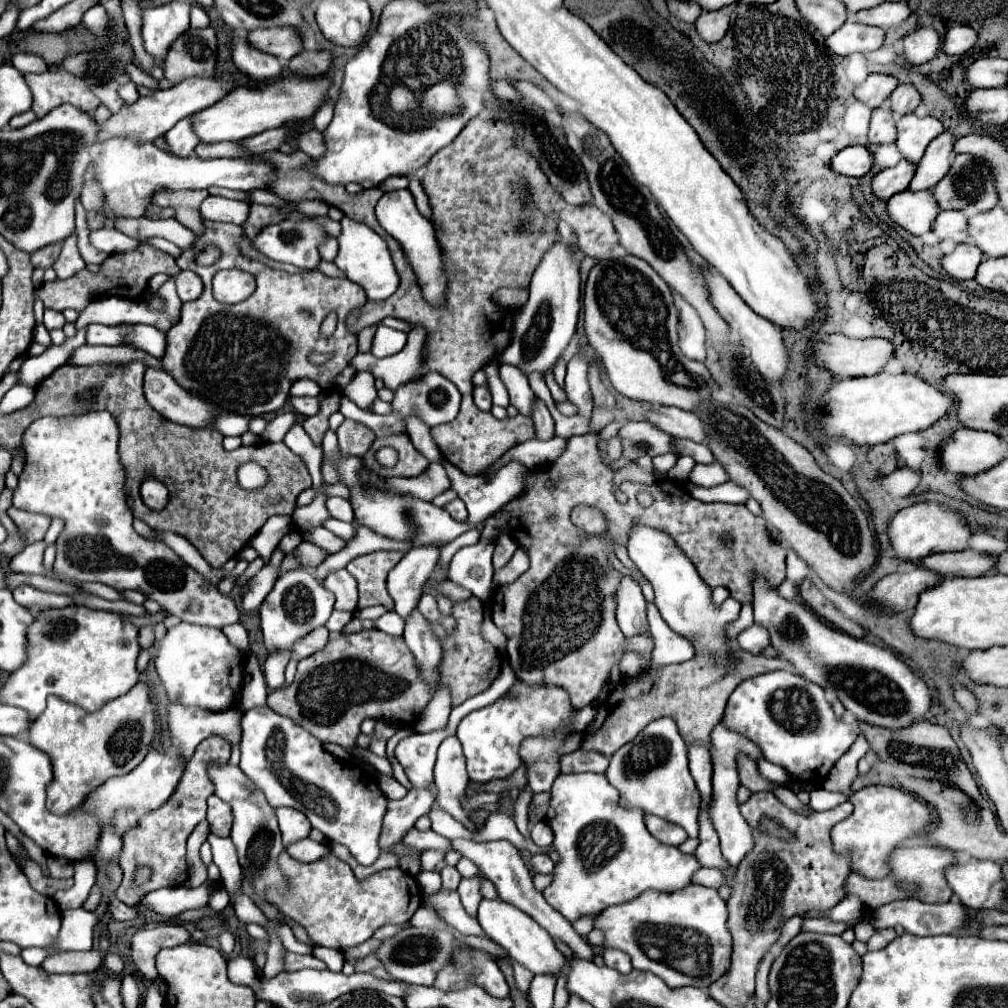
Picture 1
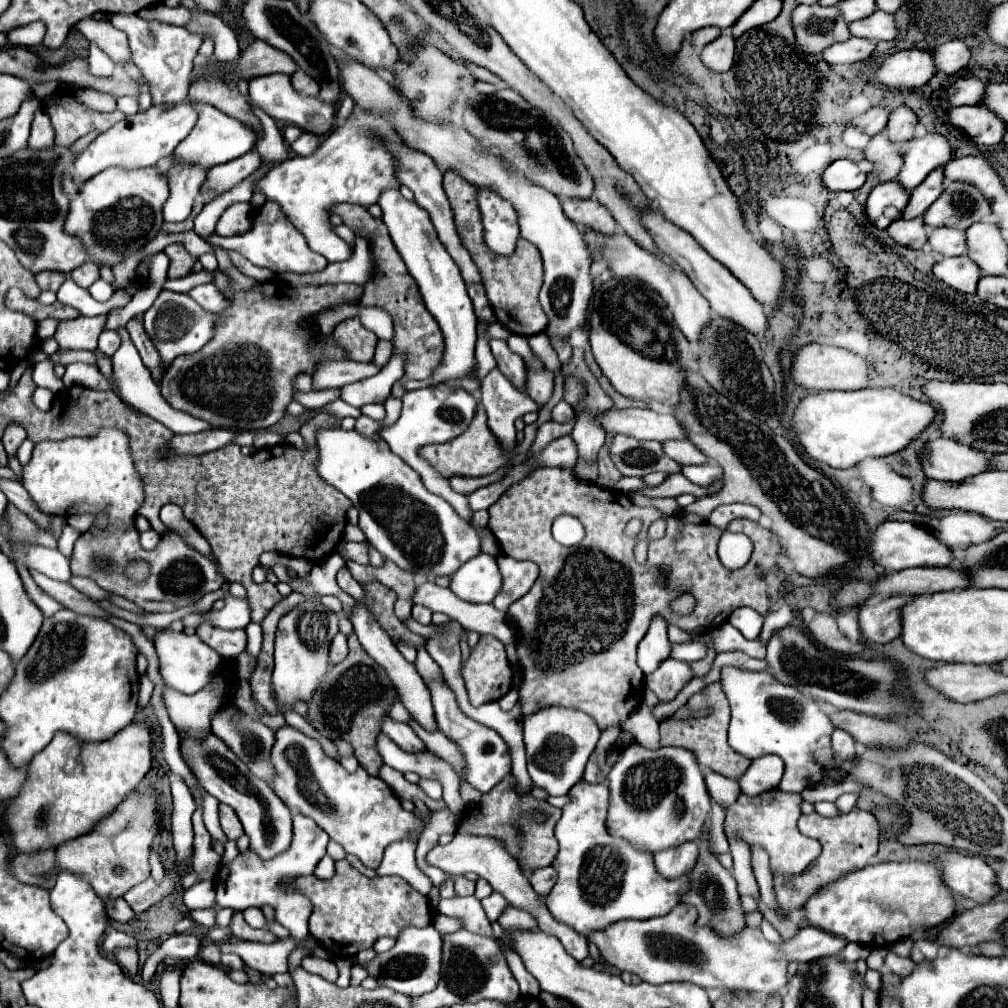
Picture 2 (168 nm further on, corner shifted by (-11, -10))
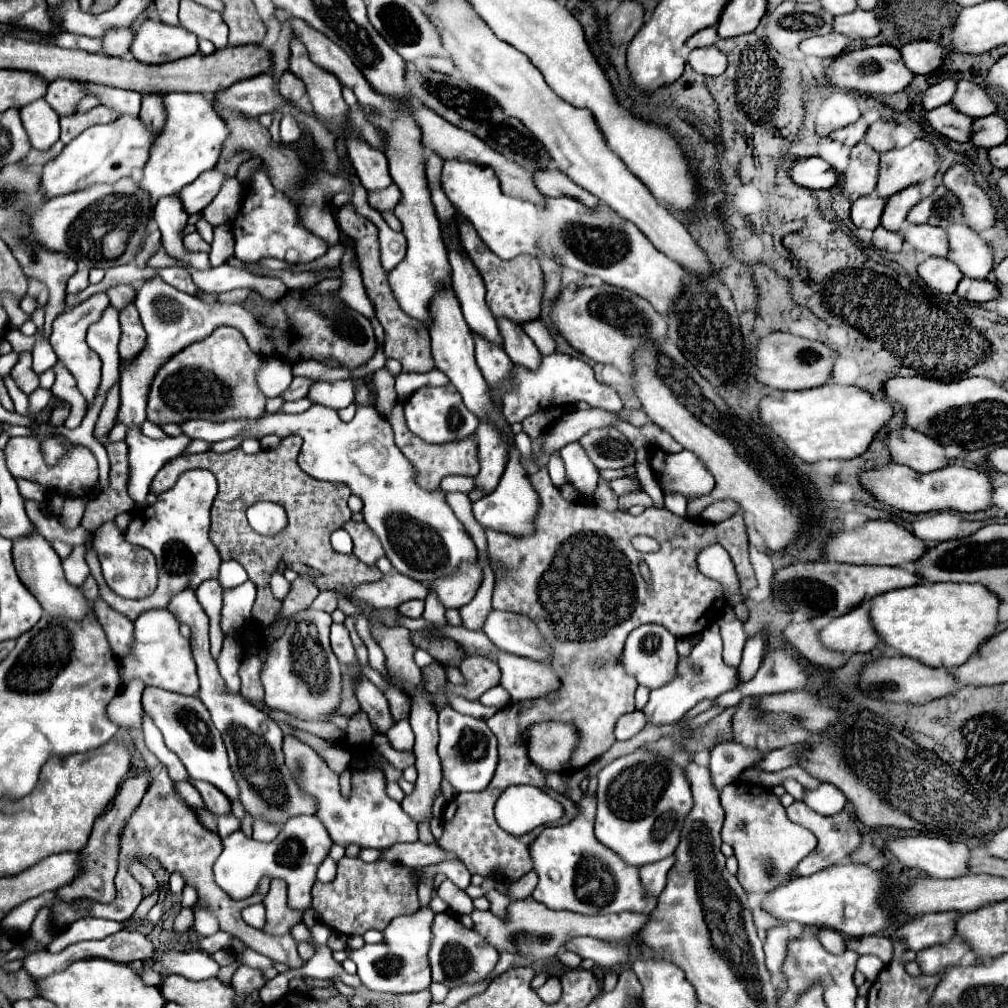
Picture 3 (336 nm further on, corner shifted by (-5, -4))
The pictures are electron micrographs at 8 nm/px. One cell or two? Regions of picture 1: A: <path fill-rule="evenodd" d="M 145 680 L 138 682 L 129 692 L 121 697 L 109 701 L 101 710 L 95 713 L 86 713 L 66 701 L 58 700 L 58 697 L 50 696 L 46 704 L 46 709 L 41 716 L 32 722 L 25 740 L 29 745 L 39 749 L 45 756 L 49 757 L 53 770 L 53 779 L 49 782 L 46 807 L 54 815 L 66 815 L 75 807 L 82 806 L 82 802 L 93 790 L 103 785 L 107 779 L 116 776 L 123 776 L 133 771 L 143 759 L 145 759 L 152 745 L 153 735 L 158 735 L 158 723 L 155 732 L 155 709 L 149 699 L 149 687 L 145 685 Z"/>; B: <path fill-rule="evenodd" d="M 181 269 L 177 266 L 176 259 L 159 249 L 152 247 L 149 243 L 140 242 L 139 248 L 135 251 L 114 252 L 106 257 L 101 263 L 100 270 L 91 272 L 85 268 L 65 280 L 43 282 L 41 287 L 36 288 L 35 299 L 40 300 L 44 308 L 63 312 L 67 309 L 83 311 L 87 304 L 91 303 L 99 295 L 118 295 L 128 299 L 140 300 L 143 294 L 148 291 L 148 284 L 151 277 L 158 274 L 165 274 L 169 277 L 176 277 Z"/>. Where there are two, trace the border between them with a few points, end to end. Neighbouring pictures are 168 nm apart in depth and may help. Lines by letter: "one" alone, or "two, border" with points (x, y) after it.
A: one
B: one

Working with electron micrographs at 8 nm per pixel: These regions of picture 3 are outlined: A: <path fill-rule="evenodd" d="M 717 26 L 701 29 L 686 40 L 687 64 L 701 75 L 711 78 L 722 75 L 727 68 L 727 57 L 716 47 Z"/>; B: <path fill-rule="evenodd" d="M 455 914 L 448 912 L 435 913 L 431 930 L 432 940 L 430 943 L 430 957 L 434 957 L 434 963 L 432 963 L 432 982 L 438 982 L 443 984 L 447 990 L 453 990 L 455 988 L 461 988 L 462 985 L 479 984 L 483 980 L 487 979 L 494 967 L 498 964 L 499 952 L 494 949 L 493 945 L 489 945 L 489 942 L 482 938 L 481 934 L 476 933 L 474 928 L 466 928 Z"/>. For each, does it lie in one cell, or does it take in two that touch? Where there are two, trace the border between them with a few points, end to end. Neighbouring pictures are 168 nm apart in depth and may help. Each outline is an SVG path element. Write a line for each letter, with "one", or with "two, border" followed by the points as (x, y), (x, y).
A: two, border (715, 44), (700, 47), (686, 51)
B: one

